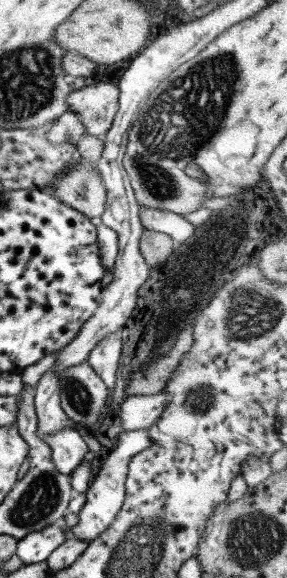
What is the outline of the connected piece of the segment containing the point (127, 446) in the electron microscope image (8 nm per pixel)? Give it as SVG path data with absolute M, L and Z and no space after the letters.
M146 427L144 429L135 429L134 431L124 431L118 436L114 449L99 459L100 465L98 471L93 481L86 488L84 505L77 514L78 523L71 527L71 537L74 536L90 543L112 523L114 516L117 515L117 511L121 508L124 501L124 484L128 462L134 454L142 451L142 449L146 449L149 445L150 440Z

